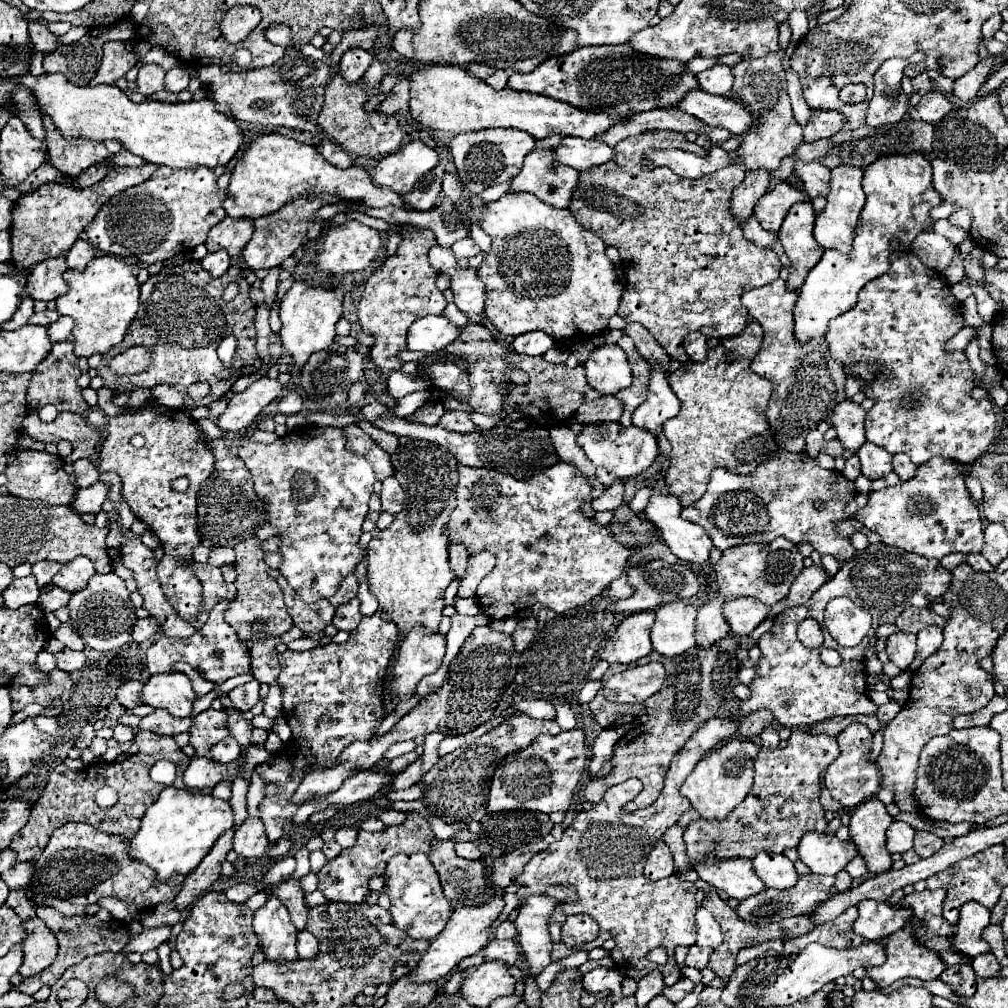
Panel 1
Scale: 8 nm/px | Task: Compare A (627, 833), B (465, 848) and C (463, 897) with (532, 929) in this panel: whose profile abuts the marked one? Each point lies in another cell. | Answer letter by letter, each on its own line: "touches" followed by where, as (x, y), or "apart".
A: touches (549, 932)
B: apart
C: apart

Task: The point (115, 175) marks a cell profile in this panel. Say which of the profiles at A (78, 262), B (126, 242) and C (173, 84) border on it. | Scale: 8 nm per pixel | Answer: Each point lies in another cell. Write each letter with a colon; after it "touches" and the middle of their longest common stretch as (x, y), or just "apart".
A: touches (71, 246)
B: touches (118, 193)
C: apart

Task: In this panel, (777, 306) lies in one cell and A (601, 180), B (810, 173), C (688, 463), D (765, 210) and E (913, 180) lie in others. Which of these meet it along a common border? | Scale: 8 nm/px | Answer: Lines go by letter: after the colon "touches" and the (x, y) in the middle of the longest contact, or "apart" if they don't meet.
A: touches (752, 289)
B: apart
C: touches (767, 379)
D: apart
E: touches (793, 324)

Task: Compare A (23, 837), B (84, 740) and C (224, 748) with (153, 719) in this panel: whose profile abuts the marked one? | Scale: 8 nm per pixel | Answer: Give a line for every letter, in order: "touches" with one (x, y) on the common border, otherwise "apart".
A: touches (157, 733)
B: apart
C: apart

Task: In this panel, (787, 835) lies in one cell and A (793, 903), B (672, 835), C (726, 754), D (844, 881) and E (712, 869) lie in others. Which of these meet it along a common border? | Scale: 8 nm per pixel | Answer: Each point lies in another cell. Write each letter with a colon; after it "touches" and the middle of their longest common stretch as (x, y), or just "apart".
A: apart
B: touches (686, 850)
C: touches (743, 798)
D: apart
E: touches (722, 859)

